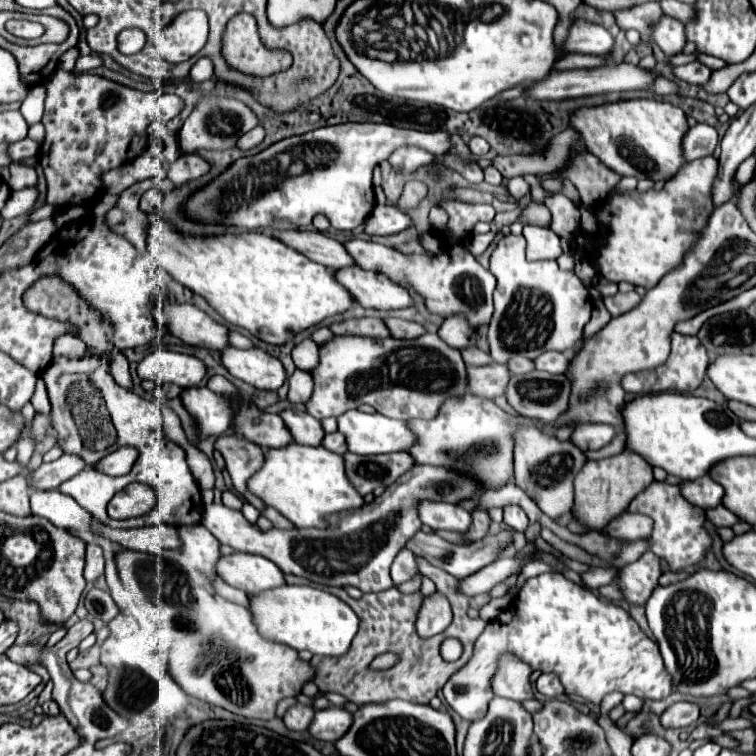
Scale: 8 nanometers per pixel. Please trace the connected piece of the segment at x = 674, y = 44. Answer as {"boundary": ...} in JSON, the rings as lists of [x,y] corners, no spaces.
{"boundary":[[[662,16],[662,18],[652,26],[650,38],[652,38],[652,42],[654,42],[666,56],[672,56],[672,54],[682,52],[682,48],[684,48],[684,44],[686,44],[682,22],[676,20],[676,18],[670,18],[670,16]]]}

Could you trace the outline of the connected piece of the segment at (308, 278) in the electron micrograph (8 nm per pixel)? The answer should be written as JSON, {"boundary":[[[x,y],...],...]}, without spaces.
{"boundary":[[[150,218],[148,230],[148,252],[150,256],[168,270],[168,274],[182,286],[204,296],[208,304],[230,324],[248,330],[252,336],[268,344],[286,344],[298,332],[320,324],[328,316],[342,314],[356,306],[356,298],[336,280],[334,272],[326,266],[304,258],[304,254],[286,246],[278,238],[262,232],[246,232],[240,236],[214,236],[214,238],[188,238],[180,236],[170,224],[160,218]]]}

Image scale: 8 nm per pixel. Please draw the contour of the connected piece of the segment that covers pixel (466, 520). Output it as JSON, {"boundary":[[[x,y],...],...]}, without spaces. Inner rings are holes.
{"boundary":[[[420,504],[420,518],[422,524],[428,524],[434,530],[454,530],[466,534],[472,526],[472,514],[466,512],[462,506],[452,504]]]}

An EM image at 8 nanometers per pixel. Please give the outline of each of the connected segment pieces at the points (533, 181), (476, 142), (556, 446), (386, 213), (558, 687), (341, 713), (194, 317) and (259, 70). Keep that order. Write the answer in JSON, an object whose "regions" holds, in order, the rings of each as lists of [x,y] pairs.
{"regions":[[[[524,176],[524,180],[530,184],[530,188],[532,188],[532,200],[536,202],[536,204],[544,204],[546,202],[546,196],[550,196],[550,192],[546,190],[546,188],[542,188],[542,182],[536,178],[536,176]]],[[[472,136],[470,142],[468,142],[468,148],[470,148],[472,154],[476,154],[476,156],[488,156],[488,152],[490,152],[488,142],[486,142],[484,138],[480,138],[480,136]]],[[[522,426],[514,432],[514,474],[516,484],[528,494],[534,496],[540,510],[550,518],[558,518],[572,508],[572,476],[580,470],[580,464],[586,460],[584,452],[572,440],[556,440],[542,434],[534,426]]],[[[376,206],[366,220],[366,234],[368,236],[392,236],[412,226],[412,218],[406,216],[402,210],[392,206]]],[[[542,674],[536,680],[536,690],[544,694],[544,698],[560,698],[564,696],[564,686],[560,684],[560,678],[556,674]]],[[[330,706],[324,710],[316,710],[308,732],[318,740],[334,742],[348,730],[348,724],[352,724],[352,714],[344,708]]],[[[180,302],[172,308],[156,308],[154,318],[168,324],[168,332],[178,336],[190,346],[200,346],[208,350],[226,350],[230,346],[228,334],[230,328],[214,322],[208,314],[198,310],[192,304]]],[[[236,14],[224,32],[224,58],[230,66],[256,76],[268,76],[272,72],[286,70],[292,64],[292,56],[284,48],[268,48],[258,36],[256,18],[250,14]]]]}

